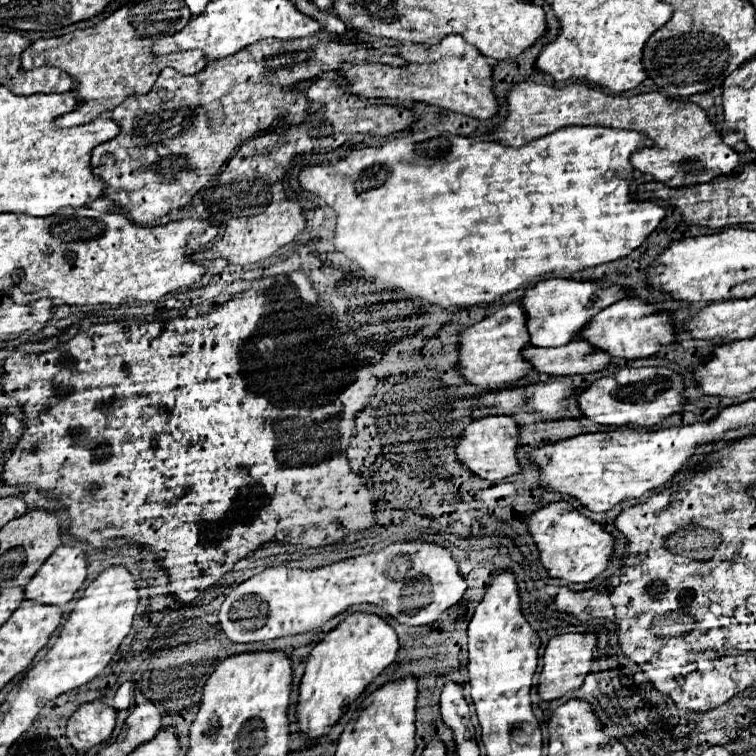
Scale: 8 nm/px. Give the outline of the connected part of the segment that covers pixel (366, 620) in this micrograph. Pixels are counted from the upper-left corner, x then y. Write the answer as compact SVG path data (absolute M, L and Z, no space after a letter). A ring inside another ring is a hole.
M352 612L348 614L334 630L330 630L324 640L320 640L314 650L308 656L306 672L300 682L300 698L298 698L298 722L300 730L308 734L308 738L318 738L330 732L330 726L336 724L336 720L346 712L348 704L352 704L364 688L388 666L394 662L398 652L398 636L394 628L380 616L368 614L368 612Z

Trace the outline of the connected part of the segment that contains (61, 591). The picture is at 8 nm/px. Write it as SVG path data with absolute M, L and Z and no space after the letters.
M58 546L24 588L24 596L40 604L64 606L84 584L88 570L80 546Z

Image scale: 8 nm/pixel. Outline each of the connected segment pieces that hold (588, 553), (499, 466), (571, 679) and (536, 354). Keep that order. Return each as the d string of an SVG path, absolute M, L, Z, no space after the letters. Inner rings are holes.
M566 500L552 502L536 510L528 520L528 530L540 548L548 574L554 578L564 578L568 582L590 582L610 566L610 558L614 554L612 534Z
M486 416L478 422L472 422L456 444L456 458L474 474L486 480L502 480L516 472L522 472L518 462L518 440L520 440L520 426L514 422L512 416Z
M568 632L568 634L558 634L550 638L546 650L544 650L544 666L538 678L538 692L544 700L554 700L560 698L564 692L578 688L584 682L584 676L590 672L592 658L594 658L594 648L596 648L598 636L594 632Z
M572 340L570 344L554 348L526 346L524 358L538 372L546 372L550 376L590 374L604 370L610 364L610 354L604 354L604 350L596 350L596 346L586 340Z

